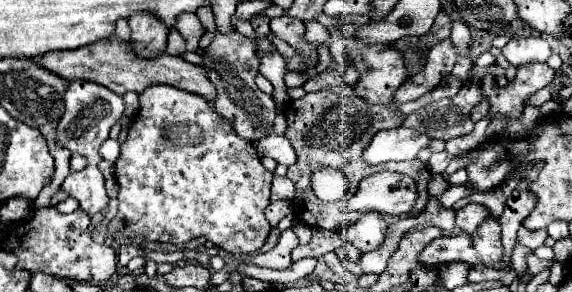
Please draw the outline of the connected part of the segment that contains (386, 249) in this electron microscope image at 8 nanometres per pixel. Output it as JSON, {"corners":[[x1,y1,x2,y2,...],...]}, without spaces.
{"corners":[[390,225,384,243,382,243,376,251,364,253,364,255,360,257,360,267,362,267,362,271,364,271,364,273,380,275,380,271,384,271,384,267,386,267,386,263,388,263,388,259,392,257,394,251,396,251,396,225]]}

